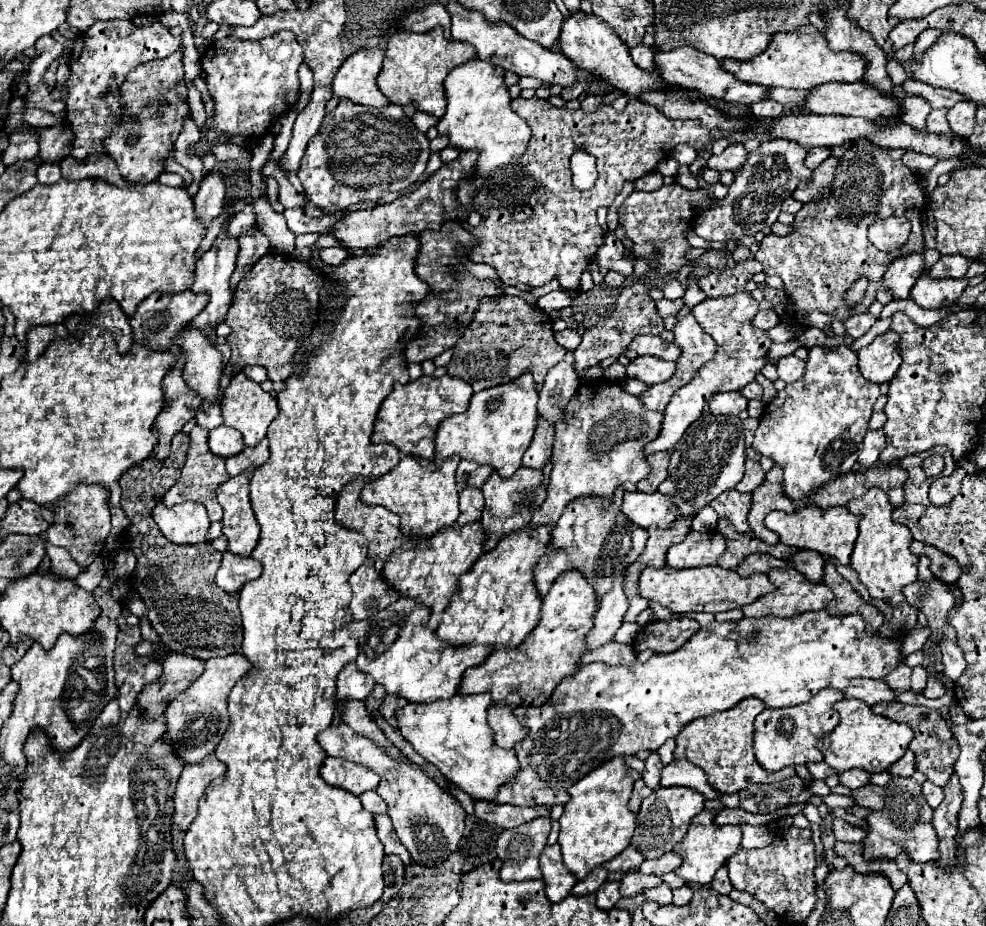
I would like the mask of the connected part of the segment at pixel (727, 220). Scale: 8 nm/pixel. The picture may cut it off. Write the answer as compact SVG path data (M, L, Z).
M786 139L762 141L758 151L748 153L744 167L734 173L736 179L728 187L728 195L720 199L720 207L696 217L696 235L714 243L714 239L732 239L732 235L740 239L742 235L756 235L770 227L780 215L782 201L794 193L800 181L806 181L812 175L812 171L804 165L806 153L808 149Z

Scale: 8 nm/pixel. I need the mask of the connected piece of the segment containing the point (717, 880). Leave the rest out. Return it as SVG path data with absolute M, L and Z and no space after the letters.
M720 867L720 871L716 871L716 875L714 875L714 879L712 879L710 885L712 885L712 889L716 889L722 895L728 895L732 891L732 883L728 879L726 867Z

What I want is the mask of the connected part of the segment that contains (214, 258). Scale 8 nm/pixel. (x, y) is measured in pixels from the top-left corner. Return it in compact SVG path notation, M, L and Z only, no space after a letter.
M226 225L222 227L220 237L216 239L216 243L210 247L208 253L204 253L198 261L196 261L196 275L194 275L194 283L192 283L192 291L194 293L206 293L210 297L208 305L188 323L188 331L200 331L206 339L210 337L210 333L224 321L224 315L232 303L232 287L230 287L230 277L234 273L234 263L236 263L236 255L238 255L238 241L236 239L228 239L226 235Z

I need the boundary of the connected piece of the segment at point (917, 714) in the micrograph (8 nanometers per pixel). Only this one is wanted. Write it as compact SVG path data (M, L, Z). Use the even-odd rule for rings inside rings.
M900 701L876 703L876 705L872 705L872 711L876 715L882 715L882 717L888 717L888 719L910 725L910 729L914 731L910 751L916 757L916 769L920 773L924 773L928 777L928 781L932 781L936 785L944 785L950 779L950 775L954 771L954 763L956 763L958 755L960 755L960 747L958 747L958 741L948 731L948 725L940 717L940 713L936 713L936 711L928 709L928 707L922 707L922 705L904 705Z

